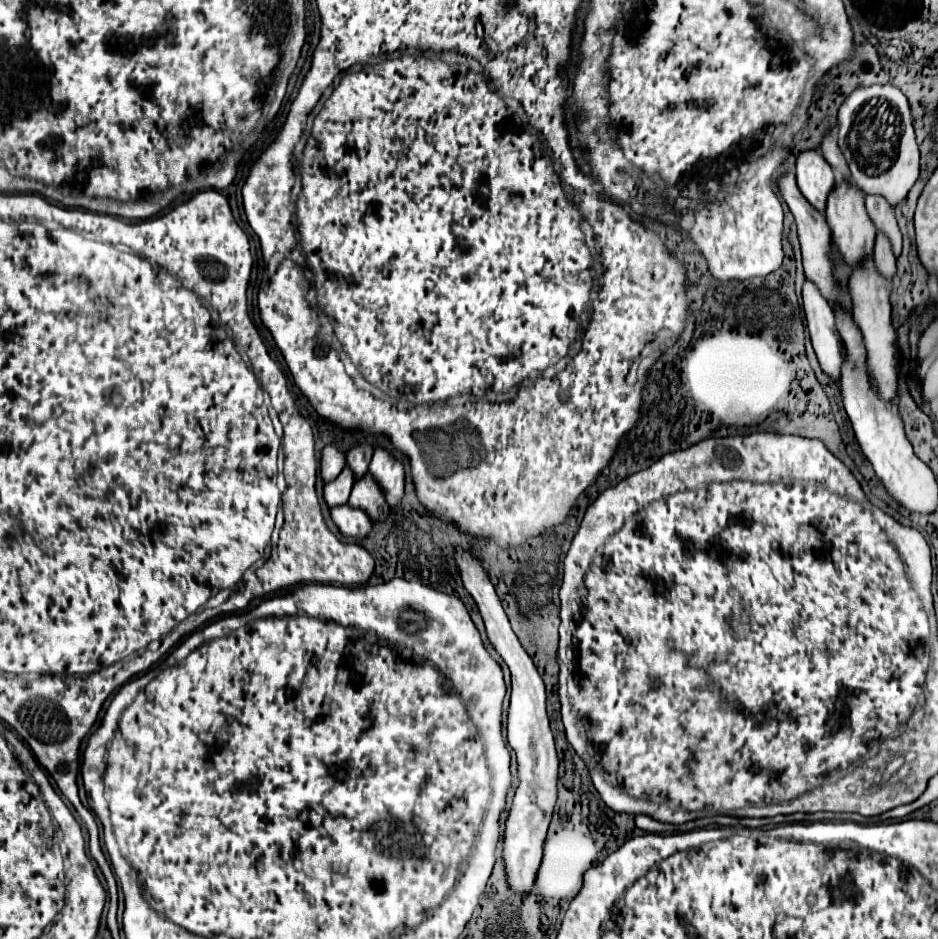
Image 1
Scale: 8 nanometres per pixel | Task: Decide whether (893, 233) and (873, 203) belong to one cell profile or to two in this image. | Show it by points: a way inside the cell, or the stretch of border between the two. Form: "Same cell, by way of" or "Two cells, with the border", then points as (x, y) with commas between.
Same cell, by way of (881, 217)

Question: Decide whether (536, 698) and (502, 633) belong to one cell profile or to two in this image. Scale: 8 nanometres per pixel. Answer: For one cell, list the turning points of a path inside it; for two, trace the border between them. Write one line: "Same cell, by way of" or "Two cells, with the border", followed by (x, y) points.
Same cell, by way of (521, 665)

